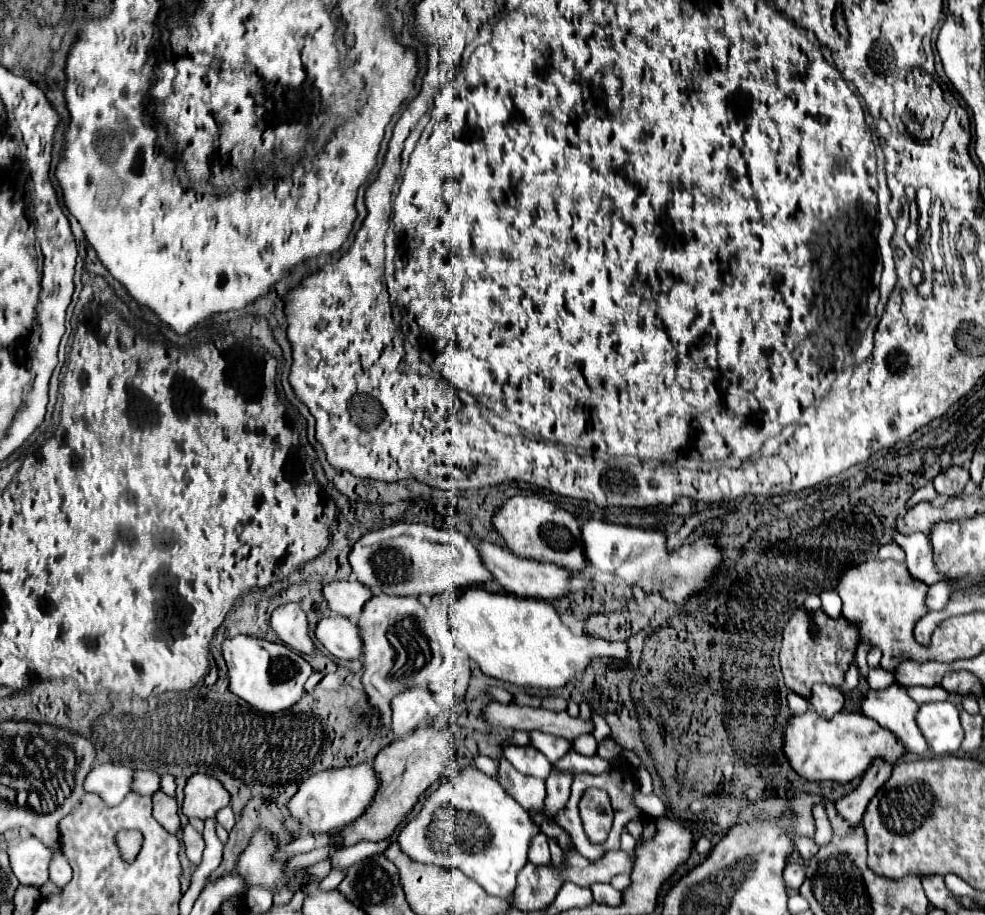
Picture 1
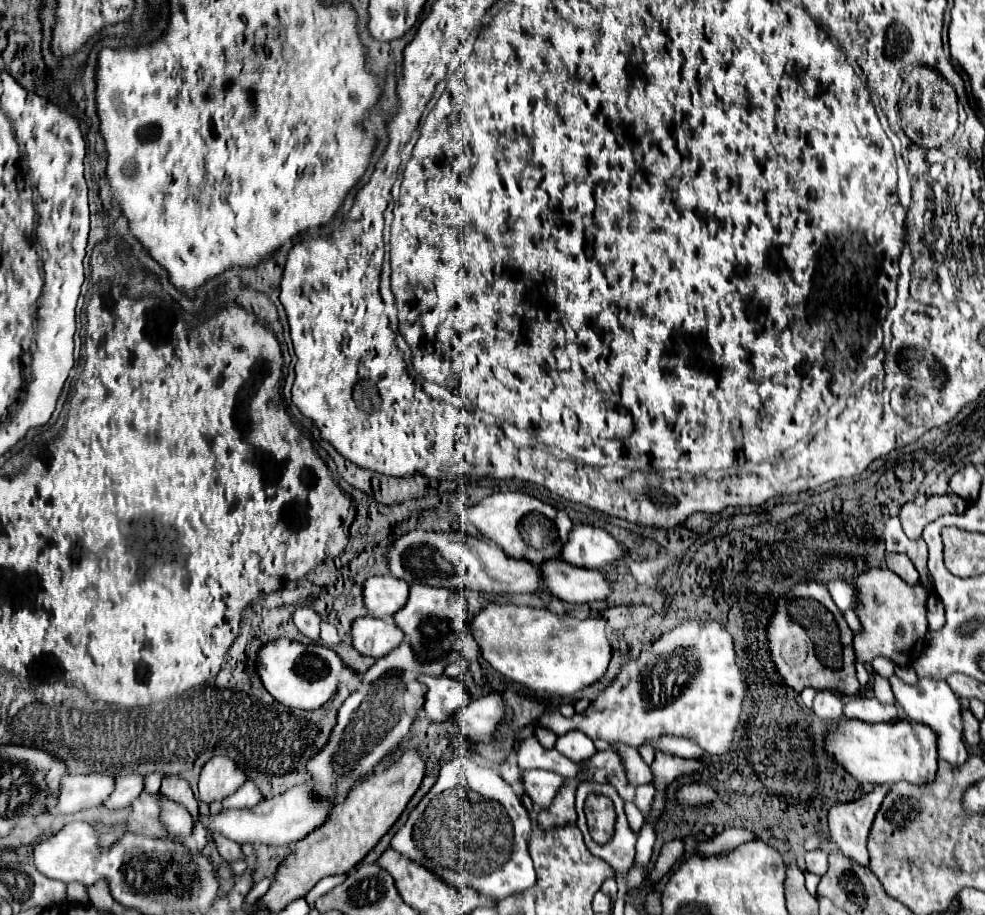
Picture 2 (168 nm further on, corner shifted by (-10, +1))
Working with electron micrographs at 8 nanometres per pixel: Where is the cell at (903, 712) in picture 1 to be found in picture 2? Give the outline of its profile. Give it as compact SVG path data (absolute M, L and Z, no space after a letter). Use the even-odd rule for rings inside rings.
M851 698L843 706L845 718L857 718L863 722L895 722L901 718L897 704L887 706L877 702L877 698Z

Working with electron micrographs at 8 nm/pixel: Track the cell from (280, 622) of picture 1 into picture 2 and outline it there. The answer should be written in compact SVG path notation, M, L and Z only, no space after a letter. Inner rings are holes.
M297 608L293 612L293 622L309 640L313 640L313 642L319 640L319 622L321 622L321 618L319 618L319 614L315 610Z

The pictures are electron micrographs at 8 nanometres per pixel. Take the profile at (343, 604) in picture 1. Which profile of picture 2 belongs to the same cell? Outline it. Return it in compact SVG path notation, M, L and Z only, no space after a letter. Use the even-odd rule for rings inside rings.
M373 576L365 582L365 606L373 618L391 618L409 598L409 584L393 576Z

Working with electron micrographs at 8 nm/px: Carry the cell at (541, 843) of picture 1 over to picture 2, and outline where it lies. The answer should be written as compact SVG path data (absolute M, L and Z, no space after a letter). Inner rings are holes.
M565 780L567 788L563 788L557 796L557 800L551 804L547 810L539 812L537 824L543 830L549 830L552 826L565 826L567 822L575 822L575 790L577 790L577 780Z

